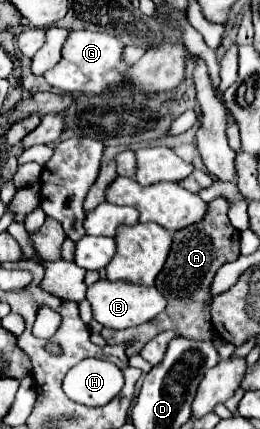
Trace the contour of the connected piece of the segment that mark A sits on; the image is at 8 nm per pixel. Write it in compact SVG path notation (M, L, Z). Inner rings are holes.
M216 198L214 202L208 204L208 214L202 222L174 232L174 246L170 250L170 256L166 260L166 266L162 274L156 278L158 290L166 294L168 306L166 310L154 318L154 322L148 322L140 330L148 330L142 334L128 334L128 332L118 332L118 330L108 330L104 328L100 334L108 344L124 344L126 342L126 354L138 354L142 346L154 338L154 334L160 334L164 330L174 330L176 334L186 334L186 338L202 338L210 340L214 338L212 332L212 318L210 318L210 284L214 280L216 270L232 262L240 256L240 232L230 224L228 220L228 200L226 198ZM220 244L220 252L218 252Z

